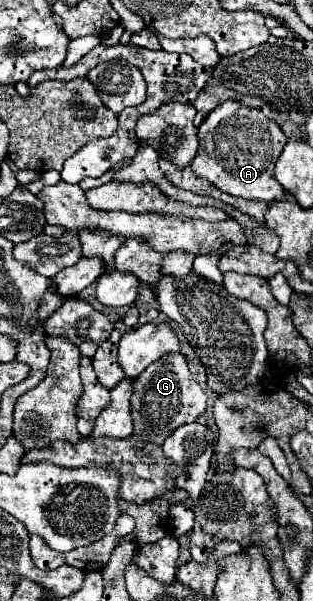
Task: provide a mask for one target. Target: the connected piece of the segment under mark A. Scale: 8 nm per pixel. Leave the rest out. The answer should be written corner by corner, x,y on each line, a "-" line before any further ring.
225,101
199,125
199,151
191,161
191,171
235,197
265,203
283,201
285,189
275,179
273,169
285,143
285,133
261,109

